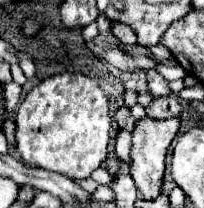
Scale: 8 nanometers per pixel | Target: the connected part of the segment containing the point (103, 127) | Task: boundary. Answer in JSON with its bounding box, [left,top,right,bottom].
[17,74,111,180]

